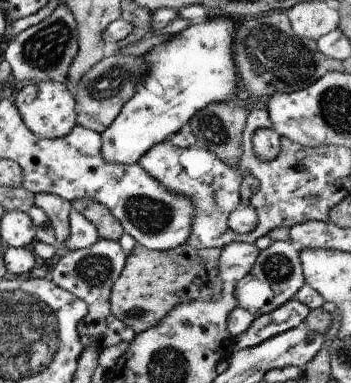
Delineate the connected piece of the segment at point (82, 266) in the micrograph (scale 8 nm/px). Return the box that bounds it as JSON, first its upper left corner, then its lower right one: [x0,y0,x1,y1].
[49,238,136,352]

